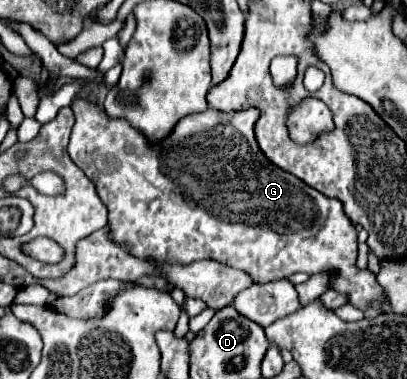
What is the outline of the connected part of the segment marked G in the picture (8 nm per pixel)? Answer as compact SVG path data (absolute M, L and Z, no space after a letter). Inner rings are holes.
M73 99L71 101L71 109L75 113L75 125L73 125L73 133L71 133L71 141L67 145L67 153L73 159L73 163L77 167L81 167L97 185L97 193L101 197L101 201L107 205L109 209L109 237L125 247L131 255L145 259L145 261L153 261L157 265L167 265L167 263L181 263L181 265L189 265L193 261L199 259L215 259L219 263L231 265L235 269L241 269L245 273L249 273L253 277L255 283L269 283L269 281L277 281L277 279L285 279L293 273L307 273L307 275L315 275L315 273L327 273L329 275L329 289L335 289L337 293L345 293L347 301L355 305L357 309L365 311L373 301L383 301L381 303L381 311L387 313L391 311L389 299L385 295L385 289L377 283L375 275L369 269L359 269L357 267L357 231L353 227L353 223L349 221L349 217L343 211L343 205L339 199L333 197L325 197L323 193L311 189L307 183L303 183L301 179L285 173L283 169L271 165L267 161L267 157L261 153L261 149L257 147L255 141L255 121L259 117L257 109L245 109L245 111L231 111L231 113L223 113L223 111L215 111L215 109L207 109L205 113L195 113L195 115L187 115L183 117L173 131L163 139L163 141L147 141L145 135L141 135L137 129L133 129L129 125L129 121L123 119L113 119L109 117L103 109L99 109L97 103L91 103L87 99Z

